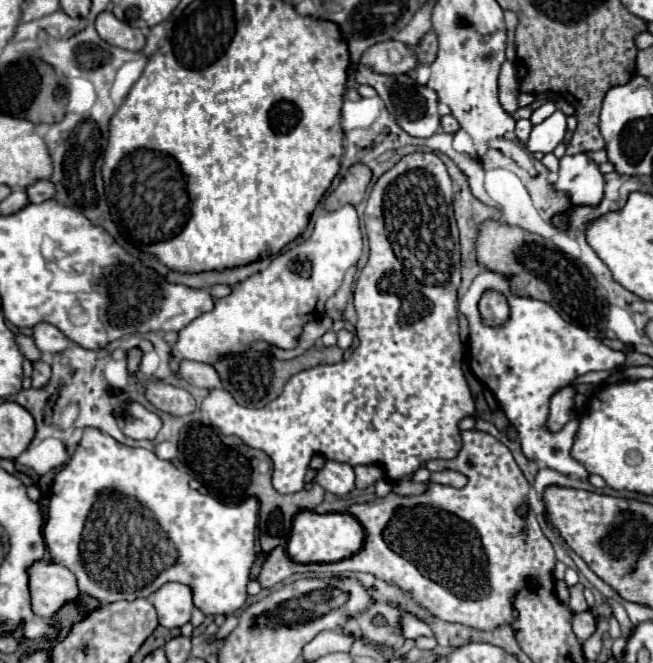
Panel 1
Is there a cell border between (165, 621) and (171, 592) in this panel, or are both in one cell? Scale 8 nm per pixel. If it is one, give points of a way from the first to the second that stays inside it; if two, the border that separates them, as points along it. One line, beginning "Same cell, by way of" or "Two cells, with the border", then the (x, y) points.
Same cell, by way of (170, 608)

